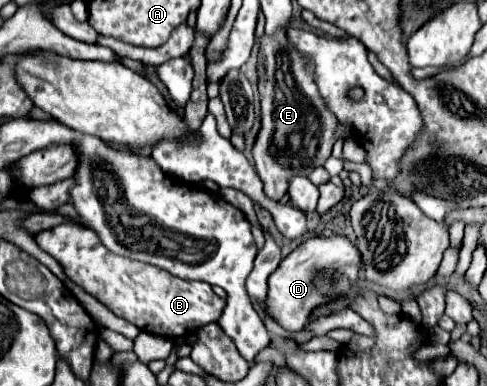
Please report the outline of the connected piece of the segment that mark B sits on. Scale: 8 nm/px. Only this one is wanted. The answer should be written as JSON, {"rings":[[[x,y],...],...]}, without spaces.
{"rings":[[[59,224],[37,232],[33,238],[39,248],[61,262],[65,274],[75,280],[75,284],[113,310],[113,314],[129,320],[143,332],[159,334],[171,340],[189,336],[201,328],[201,324],[217,322],[225,308],[225,300],[219,298],[209,284],[181,280],[157,266],[115,256],[113,252],[107,252],[103,244],[99,244],[95,232],[87,232],[87,228],[81,228],[81,224]]]}

